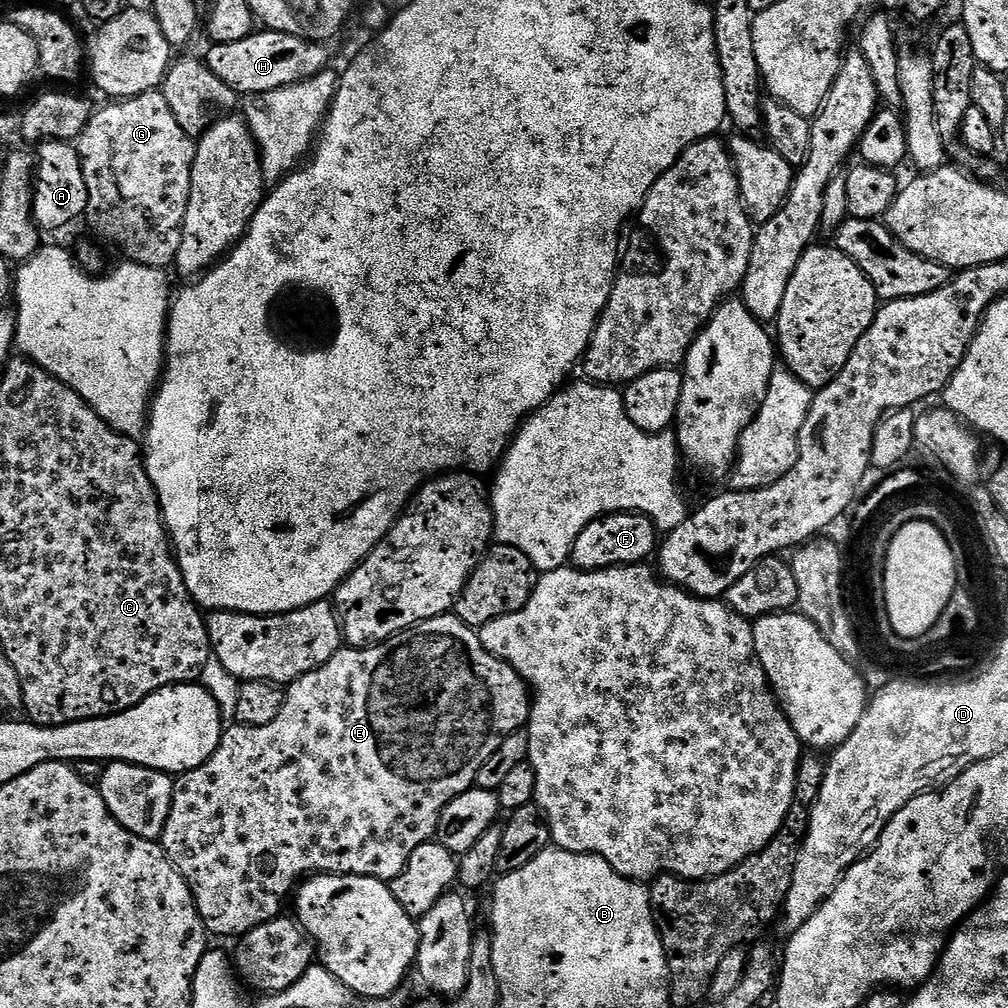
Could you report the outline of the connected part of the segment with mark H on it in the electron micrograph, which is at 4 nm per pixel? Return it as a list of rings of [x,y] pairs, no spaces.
[[[257,30],[242,38],[242,42],[212,44],[206,63],[218,78],[222,78],[222,82],[226,82],[226,86],[230,86],[230,90],[247,98],[297,84],[325,71],[329,67],[328,47],[327,43],[303,40],[294,34]]]

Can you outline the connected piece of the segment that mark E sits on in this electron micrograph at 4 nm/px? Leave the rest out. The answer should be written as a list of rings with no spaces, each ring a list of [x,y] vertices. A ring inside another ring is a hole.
[[[455,614],[427,620],[370,648],[341,647],[330,662],[287,685],[282,714],[278,714],[270,726],[248,728],[244,724],[233,723],[225,727],[216,753],[202,767],[183,773],[175,781],[170,818],[166,818],[166,826],[158,842],[164,847],[174,870],[178,870],[190,886],[196,912],[204,919],[204,927],[209,933],[213,937],[243,938],[250,930],[277,920],[285,911],[284,903],[293,899],[296,889],[309,876],[369,876],[385,882],[398,878],[398,874],[406,870],[410,854],[435,837],[442,810],[446,810],[455,796],[475,785],[482,762],[502,746],[506,736],[521,731],[531,713],[532,698],[524,679],[506,661],[487,652],[477,629],[463,624]]]

